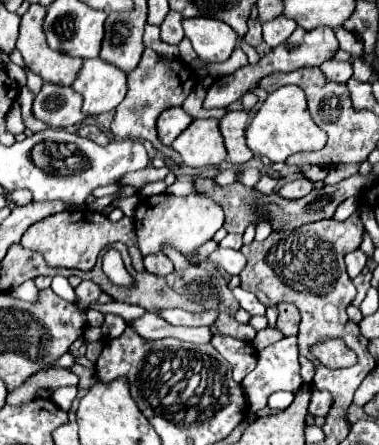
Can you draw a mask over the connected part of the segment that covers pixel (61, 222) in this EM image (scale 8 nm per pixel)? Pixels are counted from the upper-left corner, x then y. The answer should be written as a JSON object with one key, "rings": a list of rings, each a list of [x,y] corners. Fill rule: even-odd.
{"rings":[[[64,211],[60,215],[50,215],[48,219],[42,219],[40,223],[32,225],[24,235],[20,245],[26,249],[40,251],[46,259],[48,265],[52,267],[70,267],[70,269],[80,269],[80,271],[90,271],[96,265],[96,257],[102,251],[104,245],[112,241],[122,241],[128,245],[130,257],[132,257],[132,267],[136,271],[144,271],[142,263],[142,253],[136,243],[136,227],[130,217],[120,219],[118,223],[112,223],[106,215],[94,213],[94,211]]]}

